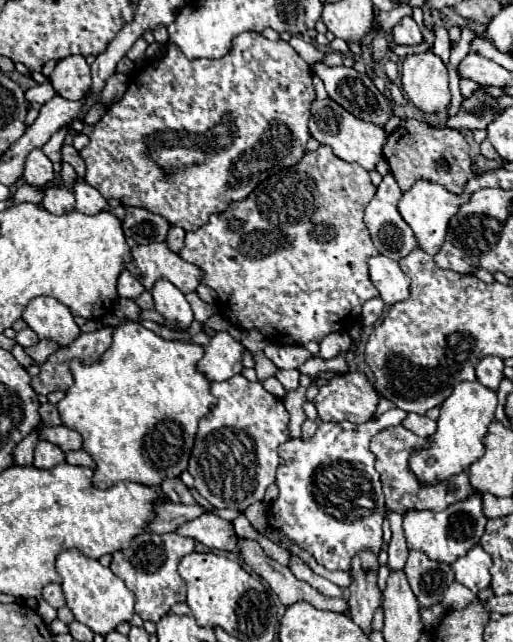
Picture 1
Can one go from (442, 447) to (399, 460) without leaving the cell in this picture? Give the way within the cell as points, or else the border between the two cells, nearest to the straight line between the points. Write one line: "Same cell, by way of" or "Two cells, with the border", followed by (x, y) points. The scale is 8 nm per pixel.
Two cells, with the border (431, 438), (431, 447), (413, 453), (409, 463), (411, 471), (421, 481), (428, 484), (436, 483), (437, 481), (457, 475), (461, 471), (468, 470)

